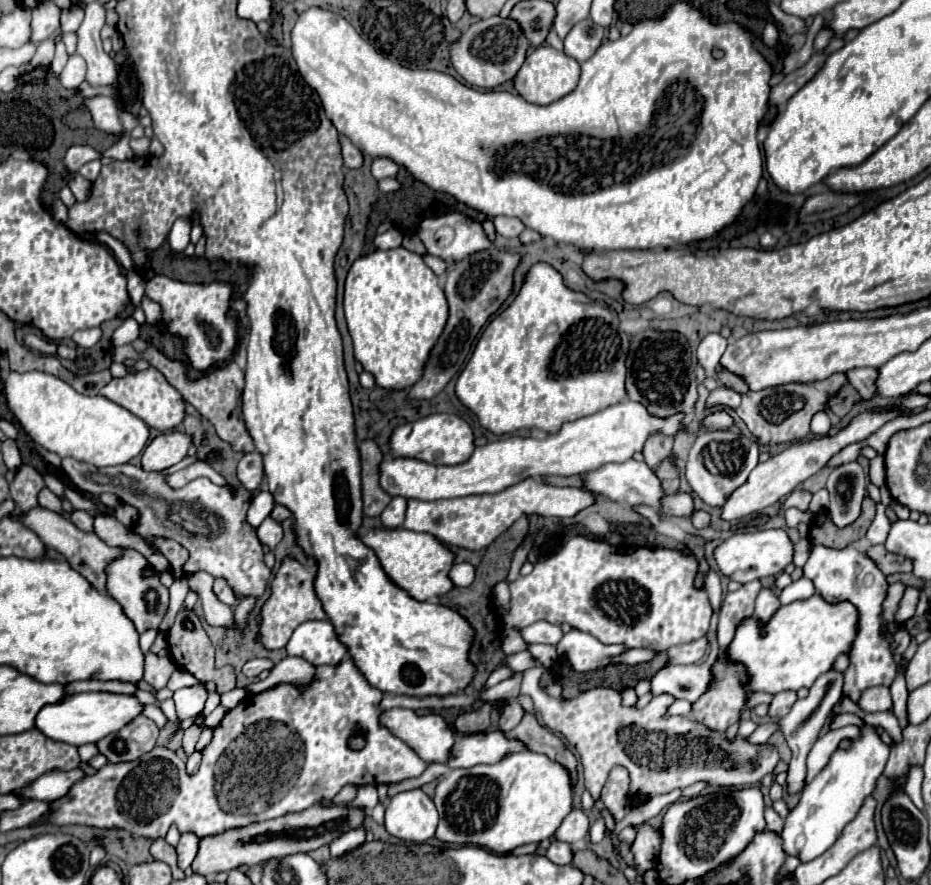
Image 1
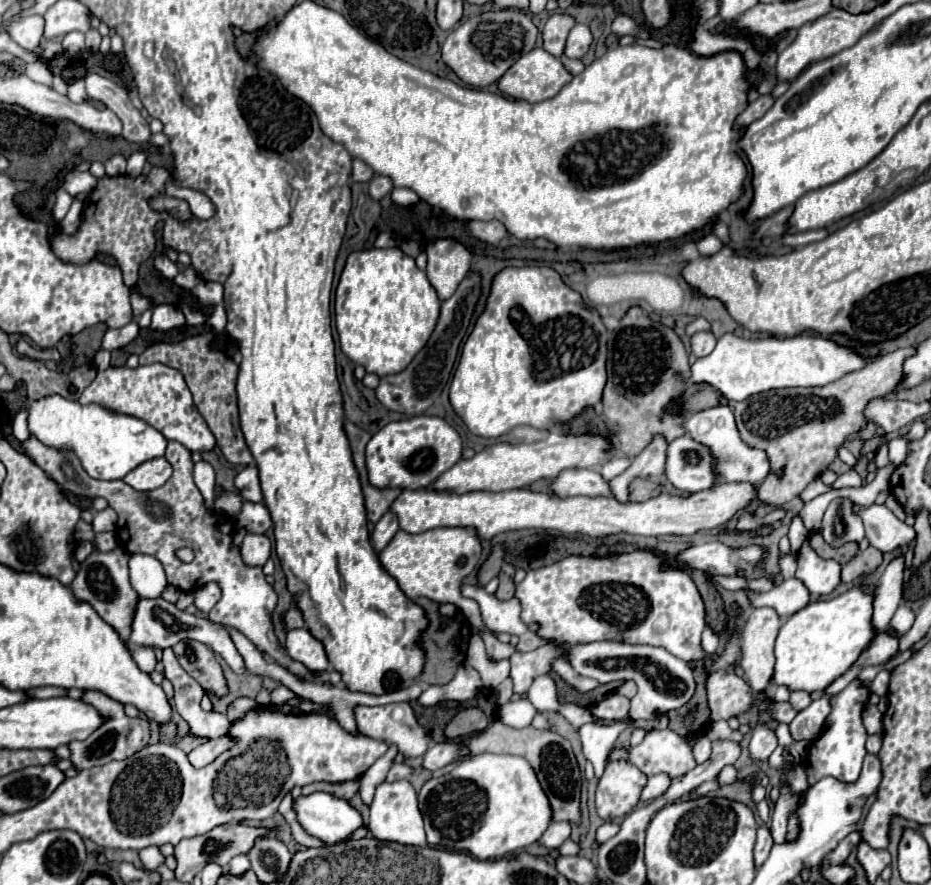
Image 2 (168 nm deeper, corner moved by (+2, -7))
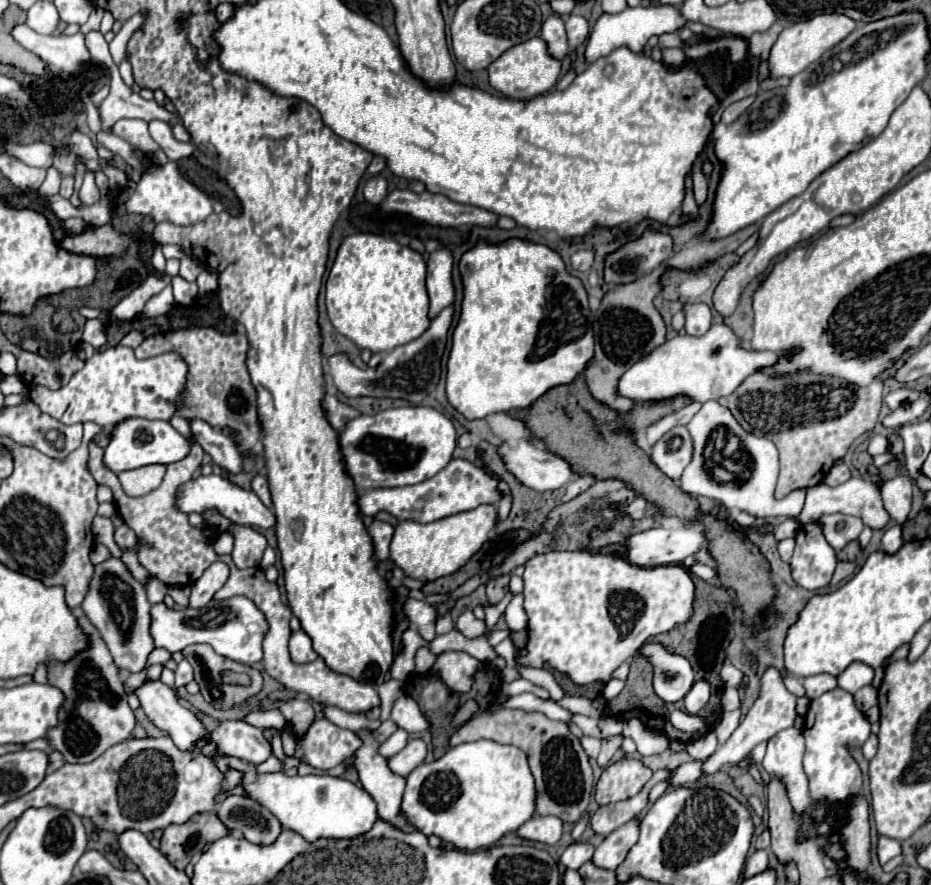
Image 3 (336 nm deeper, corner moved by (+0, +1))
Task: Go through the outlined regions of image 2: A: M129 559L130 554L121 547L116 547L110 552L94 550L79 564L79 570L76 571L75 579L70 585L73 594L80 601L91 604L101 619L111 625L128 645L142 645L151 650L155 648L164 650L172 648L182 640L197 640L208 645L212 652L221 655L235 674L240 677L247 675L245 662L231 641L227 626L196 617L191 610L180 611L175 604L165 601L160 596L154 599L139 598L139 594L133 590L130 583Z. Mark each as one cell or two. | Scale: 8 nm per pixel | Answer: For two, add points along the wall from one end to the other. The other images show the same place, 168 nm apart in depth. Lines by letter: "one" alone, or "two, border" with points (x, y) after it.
A: two, border (140, 598), (134, 603), (129, 634), (126, 639)

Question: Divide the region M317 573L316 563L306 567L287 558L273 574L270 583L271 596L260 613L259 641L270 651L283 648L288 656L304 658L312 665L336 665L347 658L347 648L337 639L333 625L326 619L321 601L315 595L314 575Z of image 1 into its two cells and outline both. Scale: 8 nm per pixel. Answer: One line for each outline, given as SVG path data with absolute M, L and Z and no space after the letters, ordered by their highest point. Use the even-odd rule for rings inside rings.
M287 558L278 568L277 573L273 574L273 578L270 583L271 596L260 613L260 638L259 641L270 651L286 646L289 637L293 635L297 626L303 624L303 622L313 620L326 619L325 612L322 608L321 601L315 595L314 590L314 575L317 573L316 563L312 563L306 567L303 564Z
M328 619L303 622L297 626L284 649L288 656L304 658L315 667L339 664L348 655Z

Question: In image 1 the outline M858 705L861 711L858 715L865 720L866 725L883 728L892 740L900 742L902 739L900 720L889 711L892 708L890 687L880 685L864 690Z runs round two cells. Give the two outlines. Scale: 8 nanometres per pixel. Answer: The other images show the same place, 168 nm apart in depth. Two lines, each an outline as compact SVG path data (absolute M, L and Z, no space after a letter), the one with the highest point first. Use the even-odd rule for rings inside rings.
M872 686L864 690L858 703L861 712L886 712L892 708L890 687Z
M860 712L858 715L865 720L866 725L883 728L884 732L887 732L895 742L900 742L902 739L902 726L900 726L900 720L893 712Z

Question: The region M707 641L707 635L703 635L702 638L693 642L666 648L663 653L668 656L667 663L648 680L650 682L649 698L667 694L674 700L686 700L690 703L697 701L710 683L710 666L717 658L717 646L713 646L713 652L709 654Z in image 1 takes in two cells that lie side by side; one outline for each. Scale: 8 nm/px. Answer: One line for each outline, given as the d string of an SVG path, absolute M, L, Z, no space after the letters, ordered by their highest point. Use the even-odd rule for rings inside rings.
M703 635L698 640L684 644L676 644L666 648L663 653L668 656L668 661L676 664L700 663L708 652L707 635Z
M713 646L713 652L707 652L707 656L700 663L676 664L667 661L648 680L649 698L667 694L674 700L686 700L690 703L697 701L710 683L710 666L716 658L717 646Z

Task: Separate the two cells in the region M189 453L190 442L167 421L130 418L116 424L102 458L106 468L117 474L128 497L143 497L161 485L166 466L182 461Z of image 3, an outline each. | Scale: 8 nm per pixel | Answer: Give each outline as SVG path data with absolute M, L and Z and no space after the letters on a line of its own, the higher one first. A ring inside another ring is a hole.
M130 418L116 424L102 458L106 468L119 474L147 465L172 465L185 459L189 453L190 442L167 421Z
M147 465L117 474L123 492L128 497L143 497L161 485L166 465Z

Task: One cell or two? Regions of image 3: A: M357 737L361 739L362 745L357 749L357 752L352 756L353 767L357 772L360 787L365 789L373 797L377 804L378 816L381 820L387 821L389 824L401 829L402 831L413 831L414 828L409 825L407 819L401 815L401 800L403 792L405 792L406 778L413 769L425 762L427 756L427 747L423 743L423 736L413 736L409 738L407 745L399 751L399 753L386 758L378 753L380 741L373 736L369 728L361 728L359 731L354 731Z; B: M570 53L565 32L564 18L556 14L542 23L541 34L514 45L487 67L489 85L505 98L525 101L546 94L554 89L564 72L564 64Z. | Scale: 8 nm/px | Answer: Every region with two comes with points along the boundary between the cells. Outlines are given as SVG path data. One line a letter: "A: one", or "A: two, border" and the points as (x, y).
A: two, border (386, 758), (386, 764), (396, 774), (405, 778)
B: two, border (540, 36), (546, 45), (546, 50), (552, 56), (563, 61)

